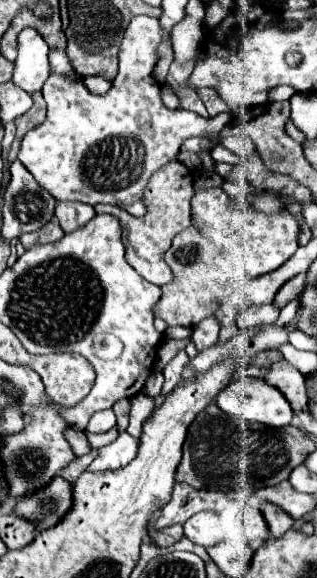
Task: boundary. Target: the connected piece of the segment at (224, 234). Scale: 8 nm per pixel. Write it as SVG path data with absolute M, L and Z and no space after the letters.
M222 188L196 190L196 196L192 198L192 224L204 236L194 226L188 226L176 234L170 250L166 252L166 262L174 272L174 282L162 286L162 298L156 306L156 316L164 318L168 326L194 328L198 322L212 316L224 300L236 292L242 292L245 279L252 280L280 268L296 252L298 222L288 210L284 210L280 198L272 196L270 192L262 192L234 198L236 206L230 202L232 198L228 198Z

